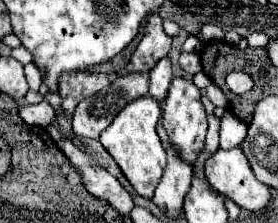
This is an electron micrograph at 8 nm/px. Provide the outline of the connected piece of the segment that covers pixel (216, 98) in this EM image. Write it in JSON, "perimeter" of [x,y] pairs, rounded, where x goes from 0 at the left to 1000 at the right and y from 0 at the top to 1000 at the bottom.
{"perimeter":[[[752,381],[737,408],[745,408],[745,435],[752,435],[752,453],[759,453],[773,480],[809,480],[809,471],[817,471],[809,417],[802,417],[788,390],[773,390],[773,381]]]}

